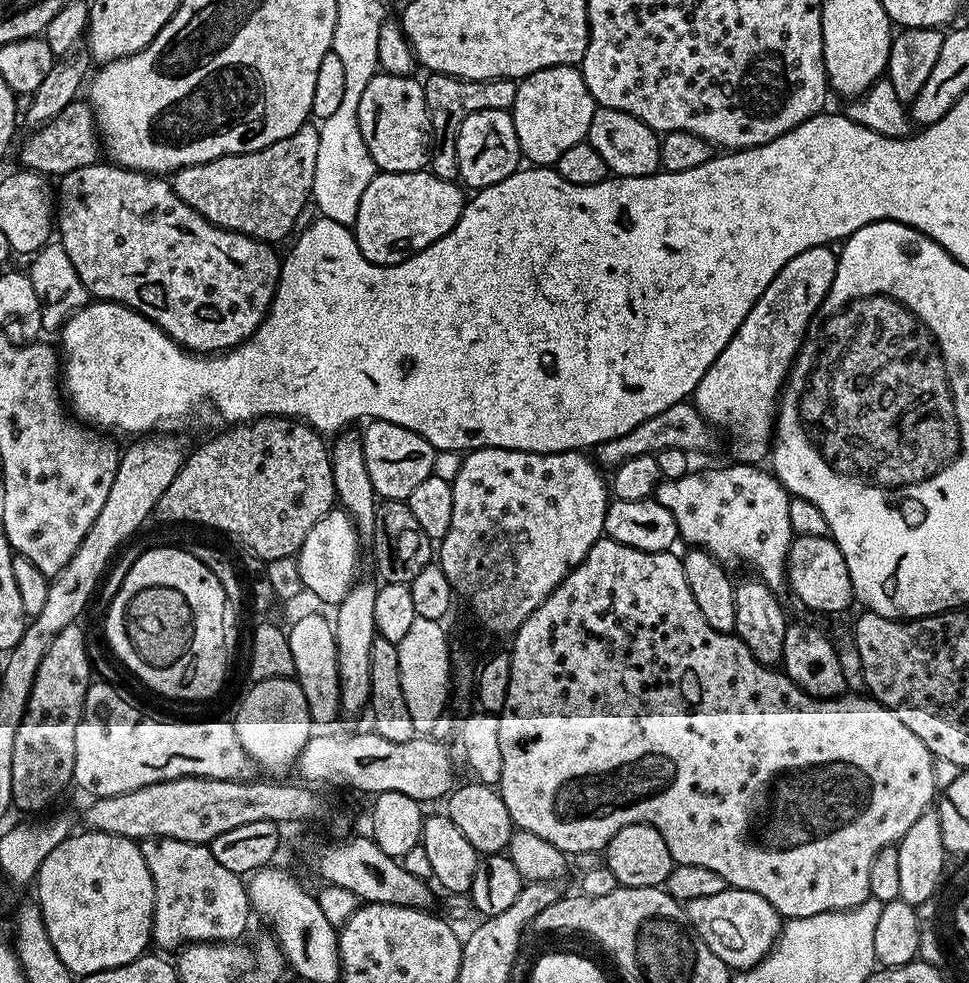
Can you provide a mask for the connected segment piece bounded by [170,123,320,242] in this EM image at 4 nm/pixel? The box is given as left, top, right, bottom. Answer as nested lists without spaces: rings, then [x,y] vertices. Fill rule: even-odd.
[[[306,123],[290,138],[282,138],[262,150],[219,156],[205,164],[182,168],[170,183],[186,206],[198,210],[202,218],[219,228],[241,232],[256,240],[277,242],[283,236],[293,235],[296,219],[303,214],[304,207],[309,207],[319,137],[319,131]]]

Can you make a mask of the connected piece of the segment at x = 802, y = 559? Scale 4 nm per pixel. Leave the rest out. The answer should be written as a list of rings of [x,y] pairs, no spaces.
[[[831,535],[801,536],[793,539],[788,551],[786,584],[792,592],[816,612],[844,612],[854,604],[854,593],[850,582],[850,570],[846,570],[846,558]]]

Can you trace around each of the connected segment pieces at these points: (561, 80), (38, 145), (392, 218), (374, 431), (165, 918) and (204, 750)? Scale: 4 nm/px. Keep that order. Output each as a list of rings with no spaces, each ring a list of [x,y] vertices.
[[[571,64],[554,66],[524,77],[516,85],[516,97],[510,109],[523,159],[536,166],[555,165],[556,160],[562,158],[566,150],[570,150],[570,146],[585,143],[597,107],[596,99],[590,90],[586,90],[584,75],[580,73],[579,67]]]
[[[83,99],[73,100],[62,114],[58,114],[49,124],[41,124],[39,128],[27,133],[28,141],[20,148],[20,160],[23,167],[29,172],[38,172],[47,178],[59,178],[70,174],[70,170],[78,170],[82,166],[97,163],[102,156],[102,141],[96,131],[96,117],[92,114],[91,104]]]
[[[431,170],[377,171],[358,202],[354,235],[369,262],[397,264],[446,235],[458,222],[465,203],[466,192],[459,183],[438,178]]]
[[[368,420],[363,425],[362,439],[364,442],[364,457],[366,458],[366,474],[370,474],[370,482],[374,486],[380,500],[407,501],[410,494],[421,482],[433,475],[437,455],[436,449],[426,442],[414,430],[406,430],[406,426],[398,426],[385,420]]]
[[[165,836],[141,840],[139,846],[154,882],[151,943],[155,947],[179,950],[186,944],[226,944],[241,939],[250,917],[248,889],[241,877],[214,858],[211,847]]]
[[[89,683],[84,699],[84,712],[78,722],[78,734],[74,734],[75,787],[89,792],[89,797],[117,796],[154,782],[177,780],[187,776],[201,776],[211,780],[243,780],[254,771],[252,759],[238,742],[235,723],[228,720],[155,720],[143,716],[128,700],[123,700],[108,684]]]

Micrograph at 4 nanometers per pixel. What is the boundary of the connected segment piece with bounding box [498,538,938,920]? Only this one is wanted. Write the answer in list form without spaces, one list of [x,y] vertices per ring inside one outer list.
[[[601,538],[590,546],[586,558],[577,568],[573,568],[572,573],[561,582],[555,590],[522,622],[522,626],[515,632],[511,641],[510,655],[510,690],[506,694],[506,706],[498,713],[498,743],[502,746],[502,778],[498,785],[500,797],[506,802],[506,810],[510,810],[510,818],[513,825],[519,831],[538,834],[538,838],[546,838],[546,842],[554,842],[558,850],[565,854],[573,854],[584,850],[594,850],[603,853],[608,847],[610,838],[622,830],[622,826],[634,826],[635,824],[649,824],[662,834],[662,839],[669,848],[673,861],[676,864],[686,866],[706,866],[706,870],[714,870],[714,874],[722,874],[725,885],[742,890],[750,890],[754,894],[762,894],[770,906],[779,912],[781,917],[788,920],[798,918],[810,918],[814,914],[823,912],[843,912],[845,908],[857,908],[864,900],[869,899],[870,890],[870,862],[882,851],[883,848],[890,848],[899,845],[900,839],[914,826],[914,822],[926,811],[933,807],[937,799],[938,791],[934,784],[934,757],[930,750],[926,750],[925,744],[916,737],[911,730],[905,726],[898,714],[886,706],[882,706],[876,700],[864,694],[845,694],[837,696],[834,700],[820,700],[817,696],[807,696],[801,688],[793,682],[783,671],[775,667],[758,662],[754,654],[750,654],[750,646],[742,642],[740,637],[730,632],[719,632],[702,618],[702,610],[698,610],[698,602],[694,602],[694,594],[690,594],[690,586],[686,583],[684,573],[684,561],[679,555],[675,556],[675,551],[647,552],[646,550],[634,550],[630,546],[622,546],[622,542],[614,542],[607,538]]]

